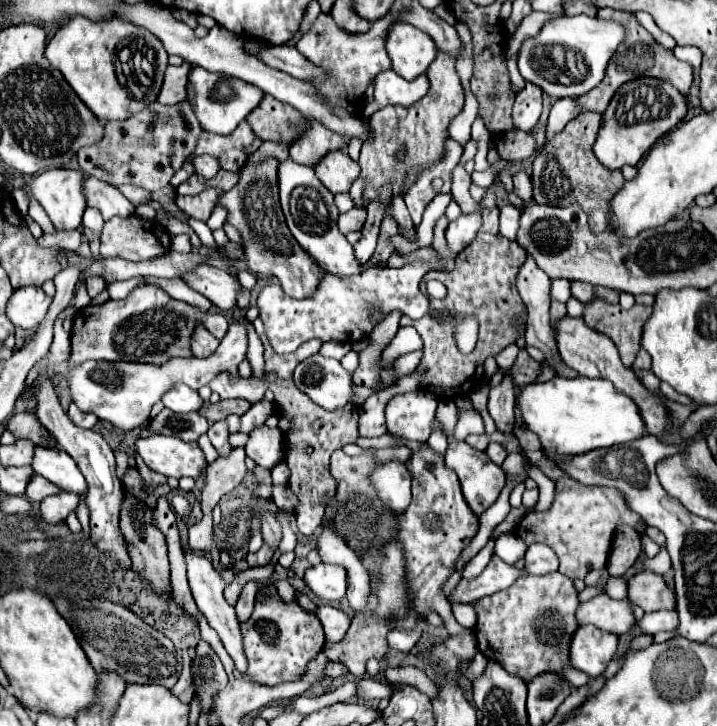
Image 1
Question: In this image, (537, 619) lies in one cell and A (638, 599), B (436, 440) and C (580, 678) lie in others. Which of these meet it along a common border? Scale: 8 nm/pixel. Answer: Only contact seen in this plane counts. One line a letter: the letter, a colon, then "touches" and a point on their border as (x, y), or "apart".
A: apart
B: apart
C: touches (563, 668)

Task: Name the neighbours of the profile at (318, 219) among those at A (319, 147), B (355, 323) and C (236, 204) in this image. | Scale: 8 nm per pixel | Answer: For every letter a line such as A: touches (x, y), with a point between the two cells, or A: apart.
A: touches (301, 163)
B: touches (343, 275)
C: touches (289, 227)

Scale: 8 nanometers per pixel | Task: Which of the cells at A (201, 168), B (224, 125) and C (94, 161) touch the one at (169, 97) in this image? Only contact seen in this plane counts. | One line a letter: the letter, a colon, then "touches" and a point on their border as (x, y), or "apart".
A: apart
B: touches (186, 83)
C: touches (170, 104)

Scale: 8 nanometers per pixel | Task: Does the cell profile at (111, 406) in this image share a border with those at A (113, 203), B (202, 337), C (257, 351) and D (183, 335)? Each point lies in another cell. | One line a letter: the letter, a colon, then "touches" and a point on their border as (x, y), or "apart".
A: apart
B: touches (208, 356)
C: touches (247, 340)
D: touches (131, 361)

